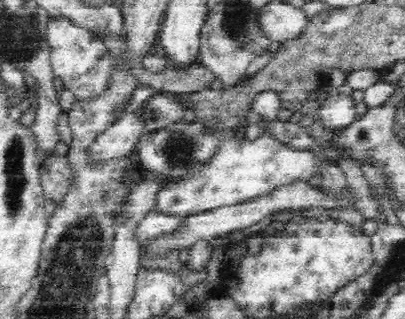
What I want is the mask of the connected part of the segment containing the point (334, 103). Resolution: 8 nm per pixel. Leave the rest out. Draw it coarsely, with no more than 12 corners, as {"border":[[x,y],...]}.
{"border":[[331,90],[317,116],[324,127],[343,128],[358,115],[353,98]]}

